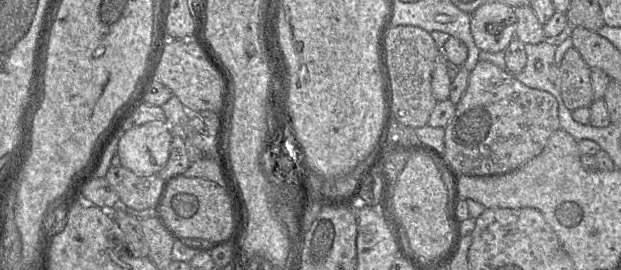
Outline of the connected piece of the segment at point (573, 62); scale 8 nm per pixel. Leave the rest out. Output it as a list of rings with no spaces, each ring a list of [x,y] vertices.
[[[569,48],[559,64],[559,76],[554,84],[560,92],[565,106],[573,111],[589,107],[595,100],[592,90],[591,68],[576,48]]]

